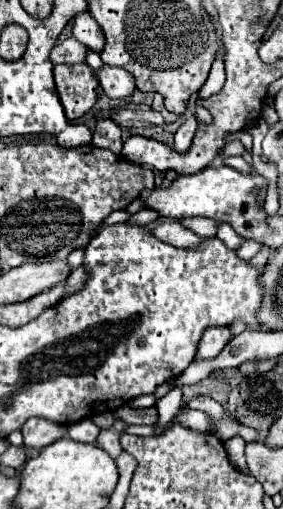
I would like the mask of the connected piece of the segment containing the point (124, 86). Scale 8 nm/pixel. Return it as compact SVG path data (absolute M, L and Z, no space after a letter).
M104 66L102 70L96 70L96 76L100 80L102 90L110 98L128 98L136 92L136 80L126 70Z

